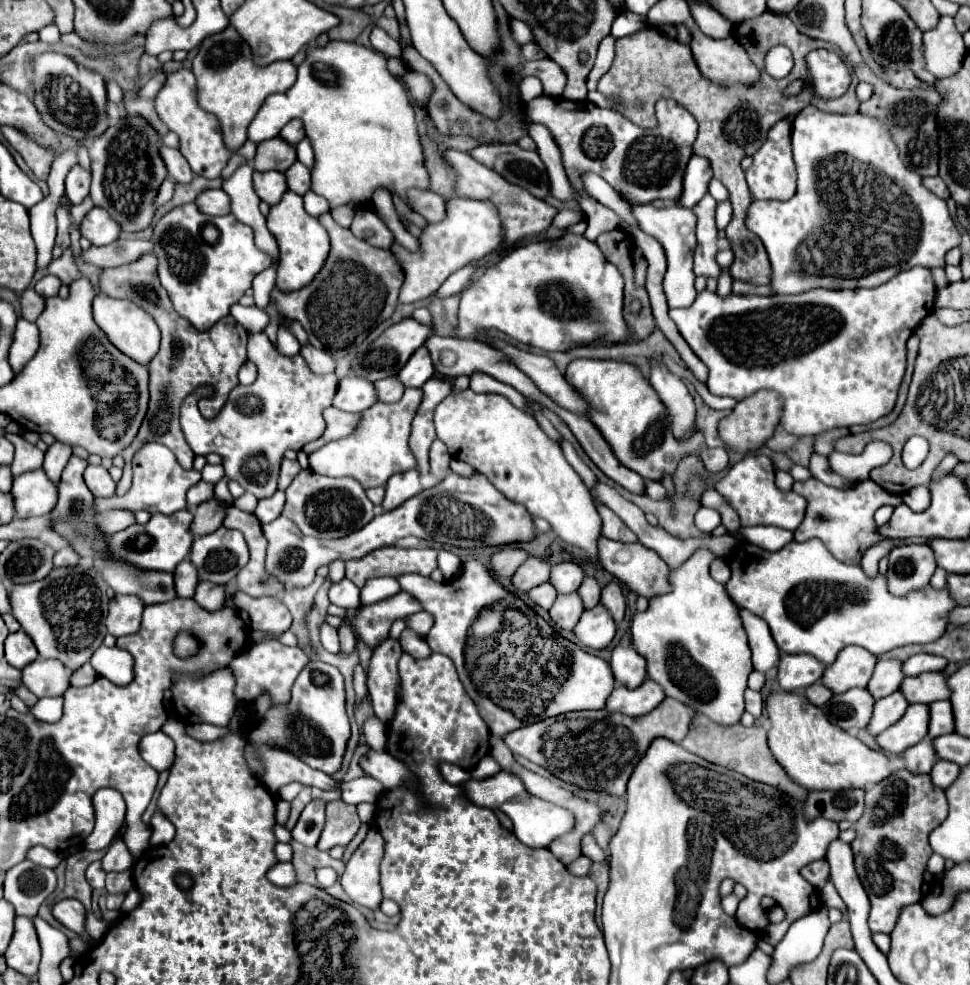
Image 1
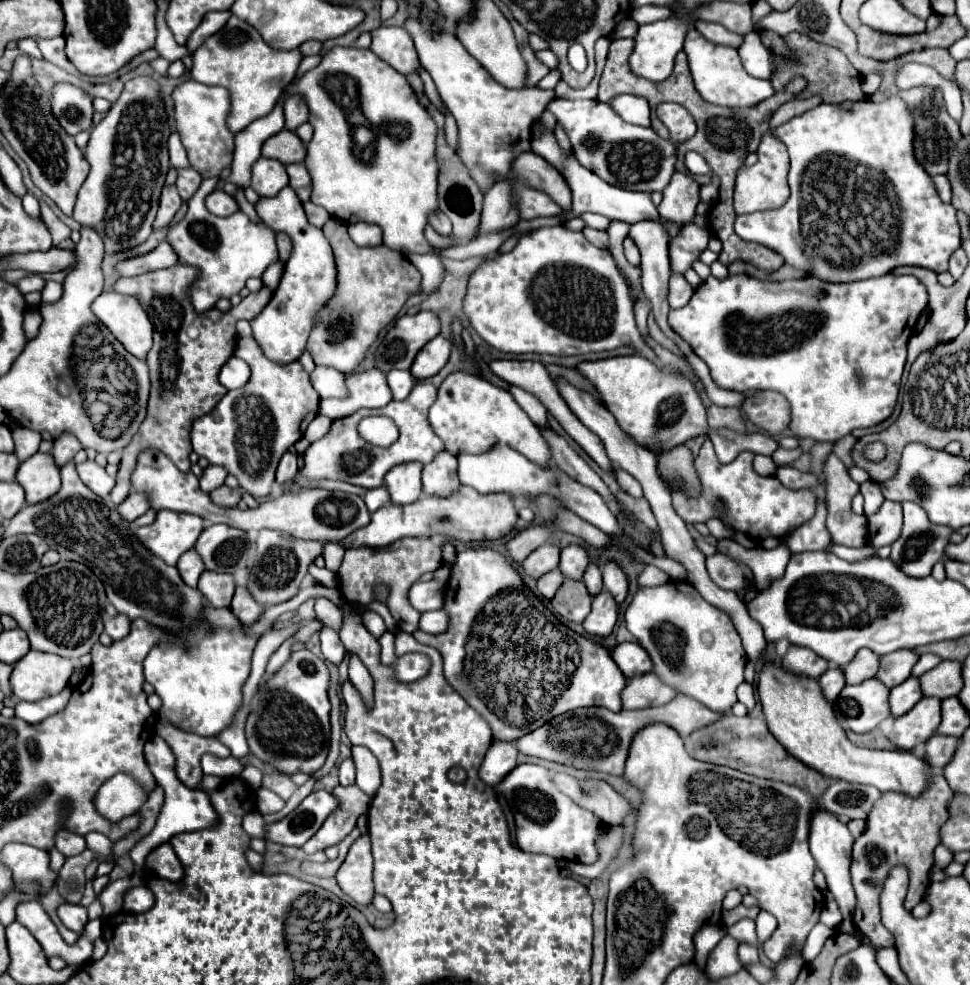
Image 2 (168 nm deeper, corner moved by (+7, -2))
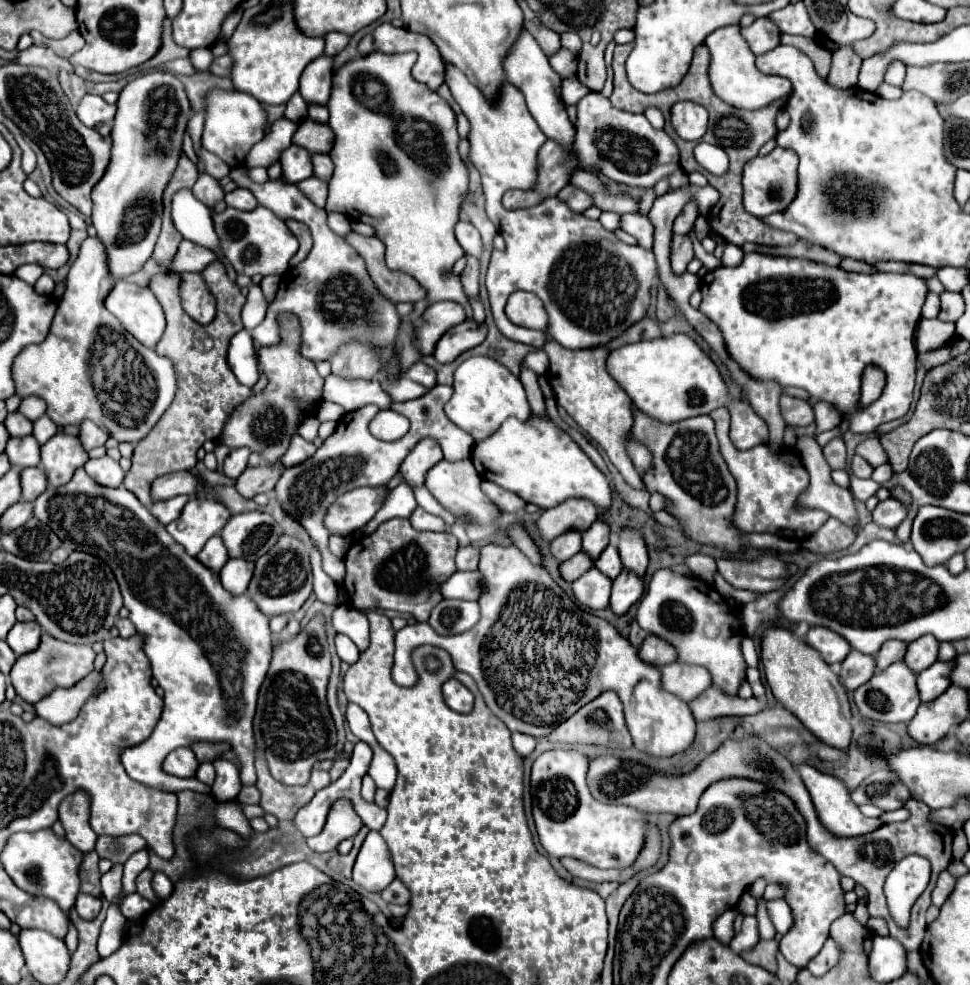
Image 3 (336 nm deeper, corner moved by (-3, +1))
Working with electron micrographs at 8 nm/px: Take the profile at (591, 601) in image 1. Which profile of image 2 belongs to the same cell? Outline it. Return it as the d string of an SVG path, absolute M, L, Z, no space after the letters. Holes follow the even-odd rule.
M589 565L589 567L587 567L587 571L585 571L585 575L583 575L583 583L585 583L585 587L589 589L589 595L591 595L591 597L595 597L597 593L601 593L603 581L601 581L601 571L599 571L597 565Z

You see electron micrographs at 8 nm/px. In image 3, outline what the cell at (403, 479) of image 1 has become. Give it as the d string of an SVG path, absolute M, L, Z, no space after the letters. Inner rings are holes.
M425 438L423 442L417 442L417 446L411 450L409 458L401 464L401 474L405 476L405 482L411 486L421 486L425 482L425 474L429 468L433 468L439 460L443 460L441 446Z

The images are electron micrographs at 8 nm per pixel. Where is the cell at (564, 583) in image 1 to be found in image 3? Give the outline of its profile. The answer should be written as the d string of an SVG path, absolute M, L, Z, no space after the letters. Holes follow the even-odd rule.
M595 520L589 530L583 532L583 550L591 554L591 558L599 558L603 548L609 544L609 524L603 520Z

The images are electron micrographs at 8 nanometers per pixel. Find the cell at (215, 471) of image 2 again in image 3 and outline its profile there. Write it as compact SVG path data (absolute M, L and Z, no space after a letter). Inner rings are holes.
M247 446L231 450L231 454L225 458L225 474L229 478L239 478L247 466L245 460L249 460L249 454L251 454L251 450L247 450Z

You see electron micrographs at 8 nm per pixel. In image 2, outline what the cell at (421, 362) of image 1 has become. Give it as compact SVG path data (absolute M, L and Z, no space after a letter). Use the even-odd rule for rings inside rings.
M435 337L431 339L415 357L413 365L411 365L411 373L415 379L427 379L433 377L449 359L451 353L451 343L443 337Z

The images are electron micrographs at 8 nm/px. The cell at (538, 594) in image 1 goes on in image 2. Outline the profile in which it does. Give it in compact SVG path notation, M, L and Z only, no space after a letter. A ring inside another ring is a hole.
M553 569L551 573L545 573L539 581L537 581L537 595L541 597L541 599L551 599L555 593L557 593L557 589L561 587L561 583L565 581L565 577L559 573L559 569Z

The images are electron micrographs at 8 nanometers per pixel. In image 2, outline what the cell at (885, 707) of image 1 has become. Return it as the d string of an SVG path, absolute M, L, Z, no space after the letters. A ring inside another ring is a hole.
M909 677L905 683L897 685L891 689L889 693L889 713L891 717L901 717L905 715L919 699L921 699L921 689L919 689L919 681L915 677Z

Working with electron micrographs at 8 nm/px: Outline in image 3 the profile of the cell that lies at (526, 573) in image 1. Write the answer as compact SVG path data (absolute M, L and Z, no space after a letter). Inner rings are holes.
M577 530L561 534L559 538L555 538L551 542L551 554L555 558L559 558L561 562L565 562L567 558L571 558L579 550L581 550L581 532L577 532Z

